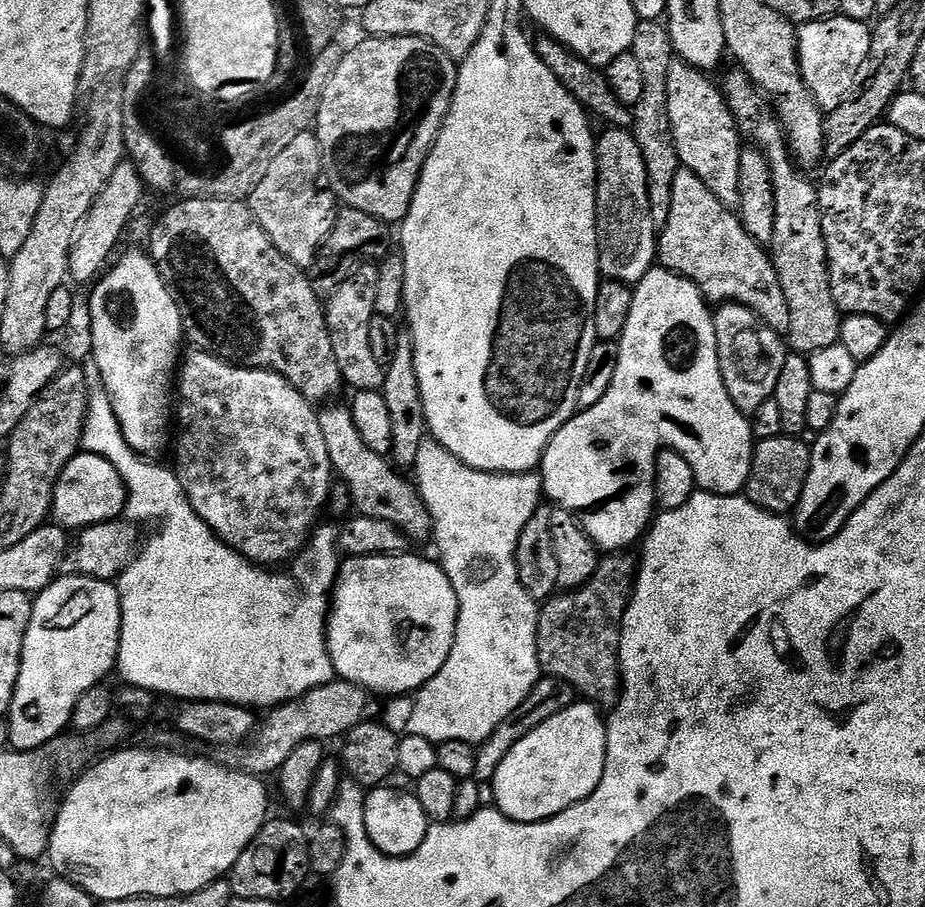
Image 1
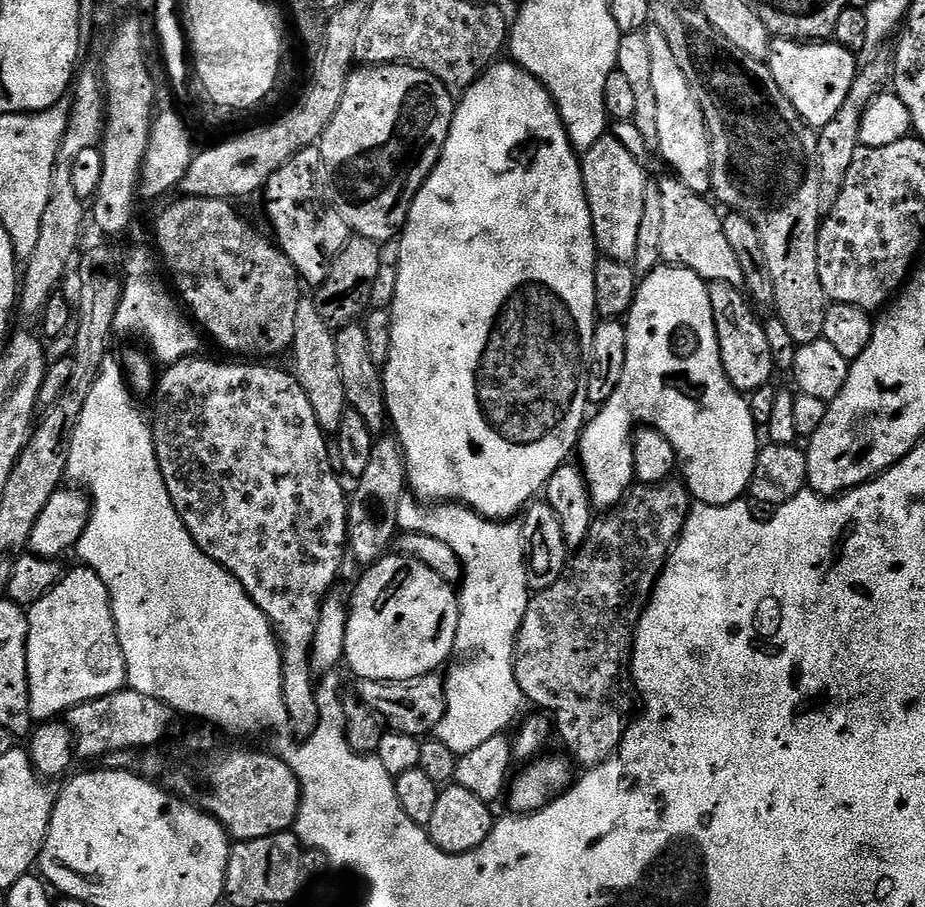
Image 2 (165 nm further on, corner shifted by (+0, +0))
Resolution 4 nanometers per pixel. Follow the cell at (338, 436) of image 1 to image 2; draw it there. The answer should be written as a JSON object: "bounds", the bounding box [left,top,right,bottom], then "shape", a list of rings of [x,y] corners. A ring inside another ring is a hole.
{"bounds":[290,299,350,434],"shape":[[[301,299],[298,315],[294,318],[296,333],[290,349],[290,357],[296,363],[294,375],[302,386],[306,398],[310,398],[310,406],[314,406],[314,418],[318,418],[325,433],[335,434],[340,431],[340,423],[344,415],[350,411],[346,390],[342,386],[342,373],[338,371],[338,346],[336,332],[318,314],[315,299]]]}

